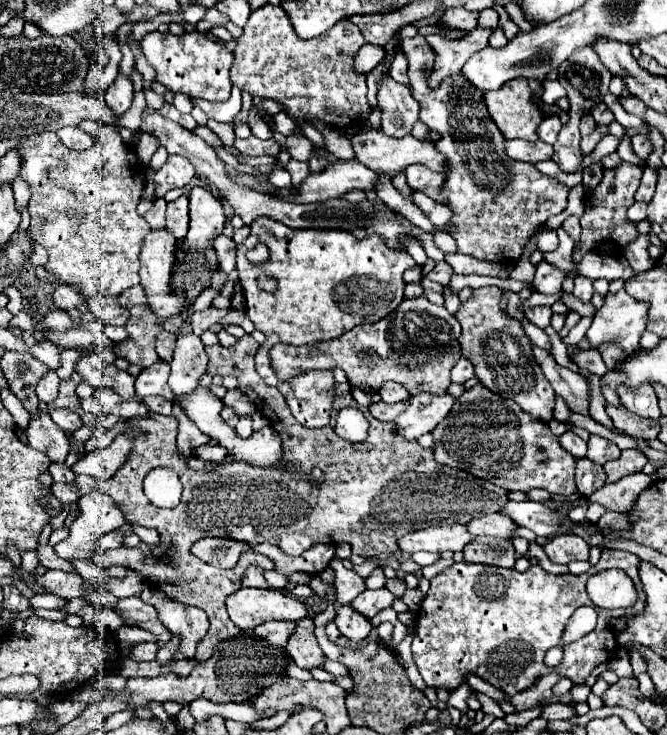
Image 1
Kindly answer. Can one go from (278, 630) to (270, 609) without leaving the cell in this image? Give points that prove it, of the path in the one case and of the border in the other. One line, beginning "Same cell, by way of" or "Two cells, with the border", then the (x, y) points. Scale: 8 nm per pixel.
Two cells, with the border (251, 631), (253, 629), (256, 629), (259, 625), (264, 625), (269, 621), (283, 620), (297, 622)

